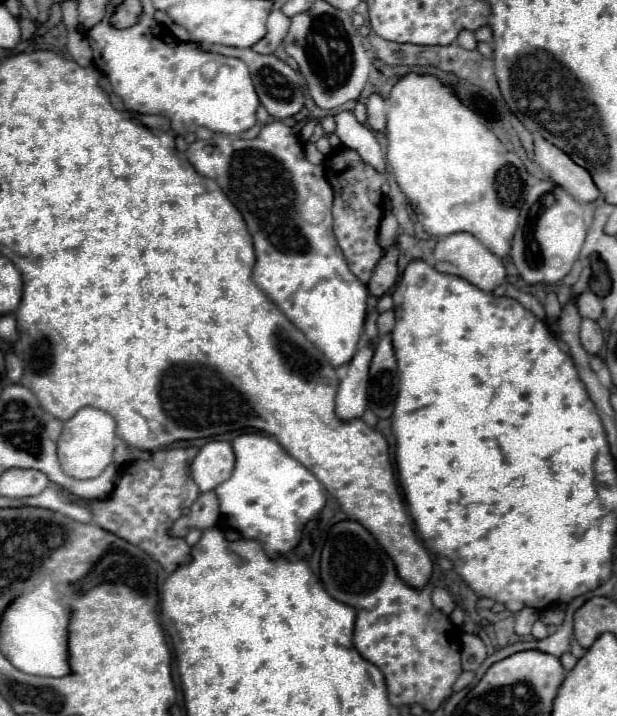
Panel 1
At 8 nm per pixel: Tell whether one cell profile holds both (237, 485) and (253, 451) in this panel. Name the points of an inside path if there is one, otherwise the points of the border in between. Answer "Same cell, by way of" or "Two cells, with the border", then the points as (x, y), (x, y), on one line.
Same cell, by way of (246, 468)

